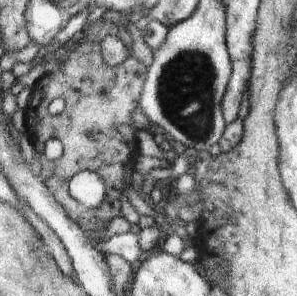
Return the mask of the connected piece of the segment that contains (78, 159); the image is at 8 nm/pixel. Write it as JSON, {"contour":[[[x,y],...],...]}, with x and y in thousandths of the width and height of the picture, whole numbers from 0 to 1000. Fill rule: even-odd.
{"contour":[[[347,54],[320,78],[290,84],[273,105],[266,159],[229,182],[226,206],[195,240],[141,257],[104,294],[104,348],[91,355],[81,395],[88,497],[125,514],[138,554],[128,598],[313,824],[347,814],[360,760],[411,730],[404,666],[421,639],[421,568],[441,547],[451,568],[471,524],[465,436],[448,422],[444,385],[468,355],[498,230],[451,186],[434,186],[407,220],[367,226],[337,189],[337,142],[364,118],[407,132],[441,172],[448,132],[421,91],[397,91]],[[182,334],[212,334],[219,345],[219,372],[199,389],[172,389],[158,368],[165,345]],[[185,466],[205,476],[215,510],[202,537],[175,547],[152,530],[152,483]],[[276,574],[327,584],[354,618],[354,672],[327,713],[266,693],[229,652],[239,598]],[[343,753],[354,753],[350,770],[333,770]]]}

